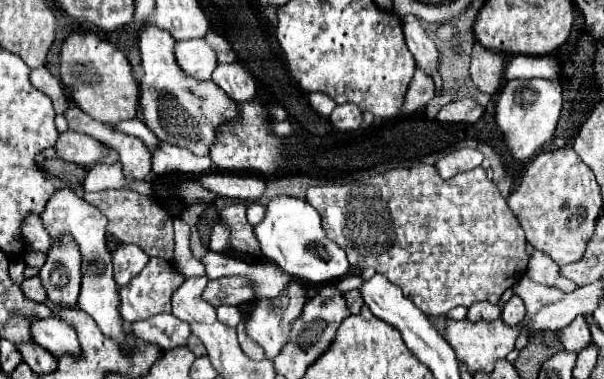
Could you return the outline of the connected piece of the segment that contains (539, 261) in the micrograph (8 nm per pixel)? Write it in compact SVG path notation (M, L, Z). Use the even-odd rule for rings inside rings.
M535 251L531 257L529 257L529 267L527 267L527 277L531 277L533 281L537 283L543 283L543 285L555 285L559 287L561 291L575 291L577 285L569 279L561 279L559 277L559 265L553 263L547 255Z

